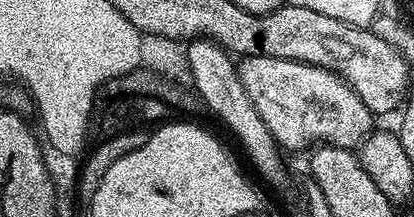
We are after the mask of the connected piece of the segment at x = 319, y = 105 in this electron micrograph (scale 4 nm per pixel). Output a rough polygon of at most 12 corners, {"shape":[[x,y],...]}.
{"shape":[[247,56],[238,77],[283,150],[354,150],[374,113],[335,72]]}

